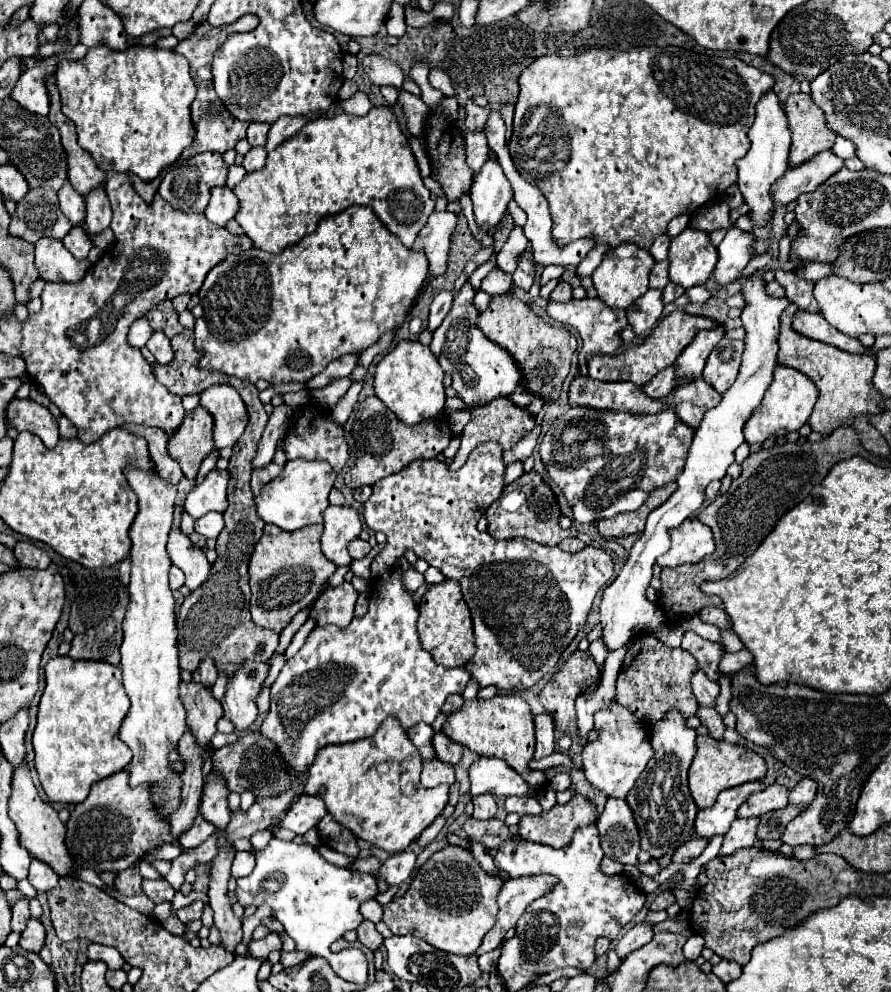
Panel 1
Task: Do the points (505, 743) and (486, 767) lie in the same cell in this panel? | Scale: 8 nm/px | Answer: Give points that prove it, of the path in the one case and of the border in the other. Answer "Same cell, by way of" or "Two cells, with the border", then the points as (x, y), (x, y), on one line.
Two cells, with the border (478, 756), (499, 758), (507, 762), (507, 765), (512, 767), (517, 773), (520, 773), (521, 777), (530, 785), (532, 793)

